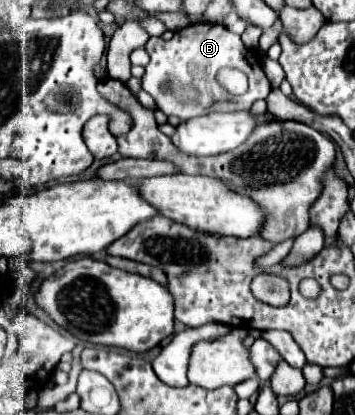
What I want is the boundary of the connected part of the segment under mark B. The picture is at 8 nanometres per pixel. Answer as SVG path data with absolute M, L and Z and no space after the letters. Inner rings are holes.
M192 24L192 26L186 26L178 32L174 32L174 36L170 40L150 38L144 48L150 54L150 62L146 64L146 72L142 76L142 88L154 98L156 108L162 110L166 116L178 116L182 120L188 120L188 118L194 118L200 114L210 114L210 112L248 110L256 100L266 98L272 90L272 86L262 70L258 52L246 48L244 42L240 40L240 36L230 32L222 24ZM222 68L236 68L248 76L250 84L242 96L234 96L218 84L216 74ZM160 74L170 74L172 92L160 92ZM186 86L190 86L198 92L196 98L190 102L176 96Z

